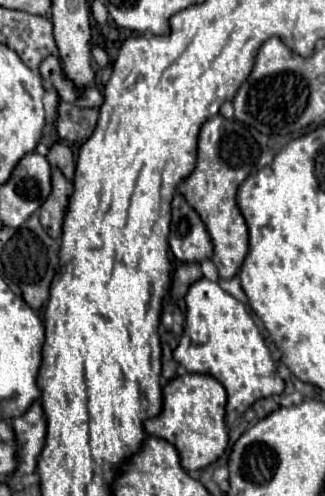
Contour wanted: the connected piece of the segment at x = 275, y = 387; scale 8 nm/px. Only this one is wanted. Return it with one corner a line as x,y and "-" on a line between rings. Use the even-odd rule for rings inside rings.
208,278
194,282
186,294
186,324
174,350
174,360
188,372
214,376
226,388
228,426
236,422
256,400
284,392
284,380
278,376
276,384
276,366
270,350
264,344
258,326
248,316
244,304
224,292
218,282

